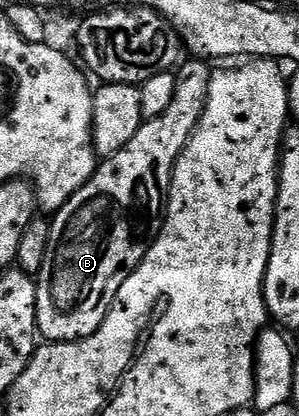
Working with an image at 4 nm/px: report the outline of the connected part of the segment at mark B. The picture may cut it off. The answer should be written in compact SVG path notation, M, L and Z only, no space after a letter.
M191 58L188 61L187 65L184 63L178 69L173 102L169 102L165 114L152 120L144 119L132 140L126 146L121 146L117 154L106 157L96 167L89 182L85 182L85 186L81 186L81 190L77 190L77 194L73 194L73 198L69 198L69 202L54 213L50 221L49 250L45 250L45 262L37 277L37 332L44 341L64 344L84 340L94 334L101 322L105 322L113 306L113 298L117 298L117 290L125 286L125 278L137 270L151 249L151 243L159 237L175 161L199 125L207 101L207 81L212 73L202 59Z

